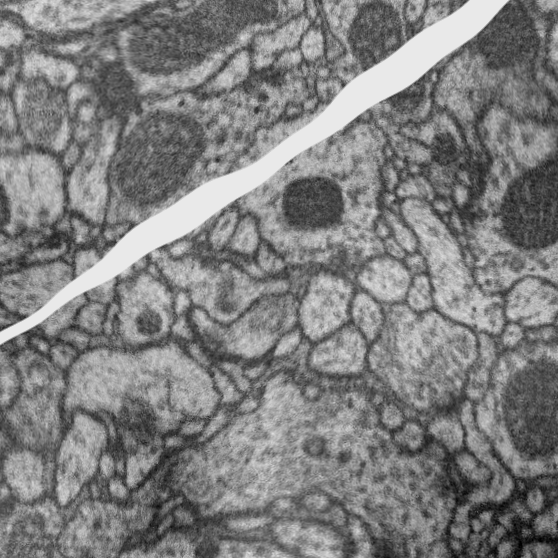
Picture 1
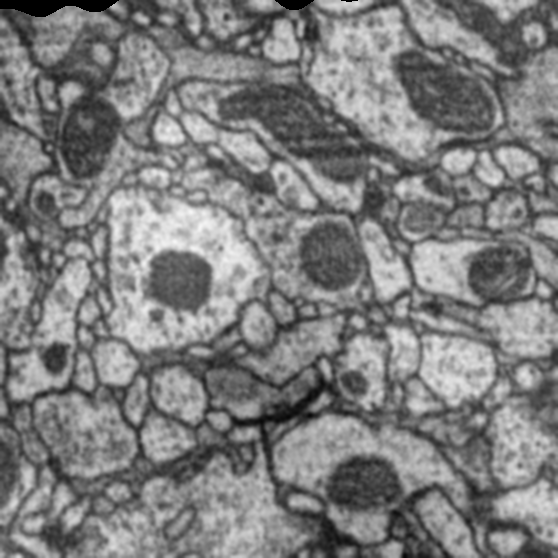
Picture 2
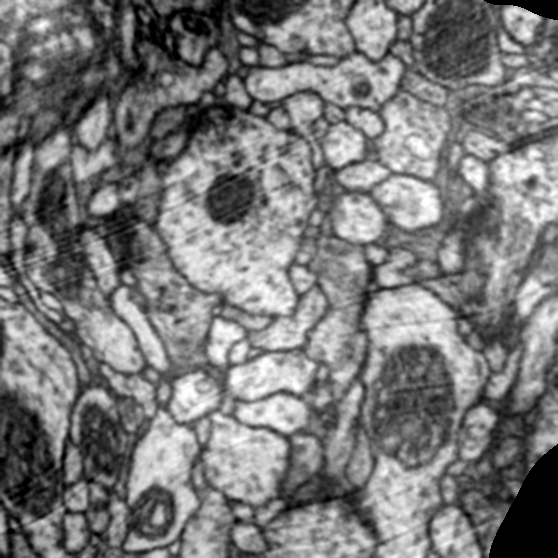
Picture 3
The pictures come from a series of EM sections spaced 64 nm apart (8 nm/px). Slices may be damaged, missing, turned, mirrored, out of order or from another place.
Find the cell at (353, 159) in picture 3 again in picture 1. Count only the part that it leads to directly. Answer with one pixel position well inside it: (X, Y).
(384, 282)

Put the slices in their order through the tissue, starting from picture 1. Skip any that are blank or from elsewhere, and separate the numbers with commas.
1, 2, 3

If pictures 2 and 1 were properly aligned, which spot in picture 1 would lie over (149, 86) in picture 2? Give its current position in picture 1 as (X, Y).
(330, 0)

